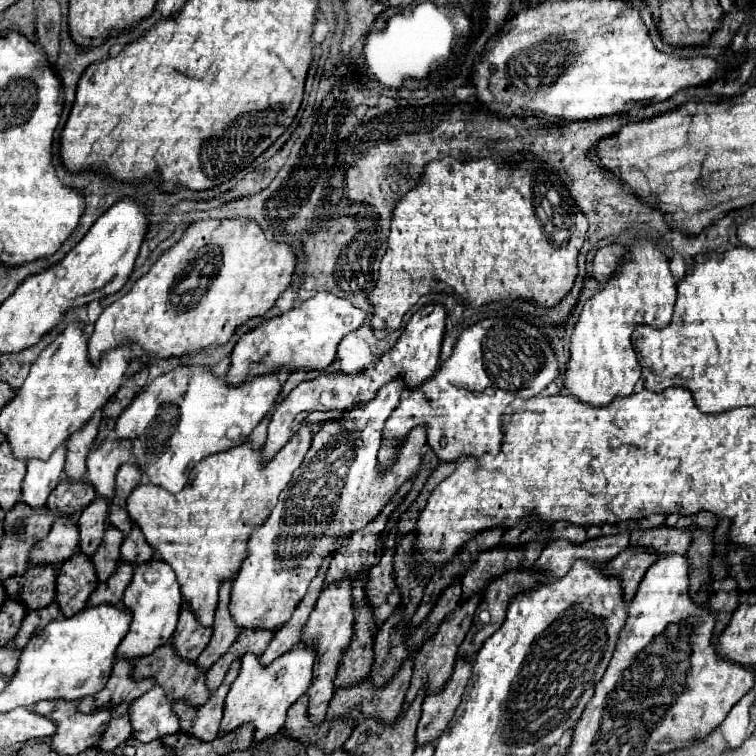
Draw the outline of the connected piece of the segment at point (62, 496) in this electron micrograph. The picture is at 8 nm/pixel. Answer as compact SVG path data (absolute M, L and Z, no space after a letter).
M61 481L59 487L49 495L47 507L55 515L75 515L81 509L85 509L95 499L95 489L91 489L87 483L69 483Z

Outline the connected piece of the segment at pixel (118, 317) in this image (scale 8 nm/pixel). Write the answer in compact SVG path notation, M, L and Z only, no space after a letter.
M249 219L199 221L185 231L183 239L175 247L163 253L163 257L133 285L127 295L103 309L89 339L89 361L97 365L103 353L121 347L123 343L139 345L145 353L157 359L189 357L205 347L225 345L237 327L245 325L249 319L263 317L275 305L281 293L291 285L293 269L293 249L285 243L267 241L263 231L259 231L259 225Z

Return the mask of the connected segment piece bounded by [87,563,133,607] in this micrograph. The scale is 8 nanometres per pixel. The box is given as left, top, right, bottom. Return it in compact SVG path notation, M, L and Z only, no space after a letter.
M119 563L115 575L111 575L111 579L107 579L107 583L99 583L99 587L91 593L87 607L97 607L99 603L119 605L125 587L131 583L131 577L133 577L133 565L131 563Z

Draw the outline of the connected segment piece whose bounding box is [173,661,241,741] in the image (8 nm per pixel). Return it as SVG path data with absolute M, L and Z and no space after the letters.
M235 661L231 665L223 683L219 685L219 689L211 695L211 699L203 707L195 709L195 707L187 707L183 703L173 705L173 713L179 717L179 731L181 733L191 735L199 741L213 741L217 737L219 723L221 723L221 717L223 717L225 695L227 695L231 683L235 681L235 677L239 673L239 663L241 661Z

